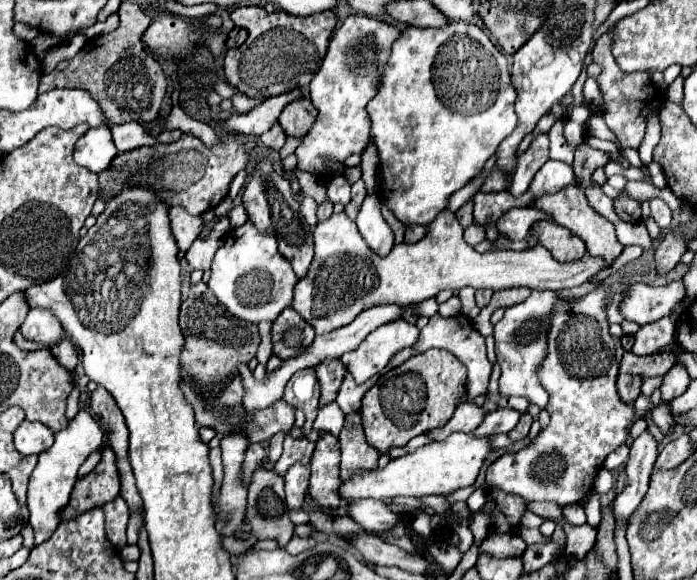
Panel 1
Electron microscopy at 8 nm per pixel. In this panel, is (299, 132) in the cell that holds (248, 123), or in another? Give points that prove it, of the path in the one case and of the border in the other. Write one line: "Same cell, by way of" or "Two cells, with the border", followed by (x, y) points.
Two cells, with the border (278, 123), (279, 116), (287, 107), (287, 104), (303, 96)

